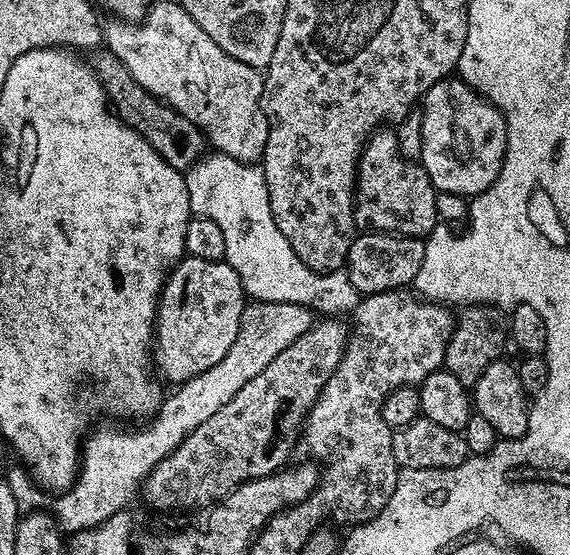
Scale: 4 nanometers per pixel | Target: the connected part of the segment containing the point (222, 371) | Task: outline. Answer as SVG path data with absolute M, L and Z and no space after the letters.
M251 300L242 312L240 331L236 343L228 347L228 355L214 367L208 367L200 375L181 382L174 394L167 396L158 407L158 412L145 422L143 429L98 429L85 438L80 450L80 468L73 485L59 492L58 497L48 506L49 512L63 534L73 535L81 529L94 529L104 524L112 515L123 512L126 505L139 492L146 476L200 423L216 415L248 379L256 379L284 347L296 343L304 331L314 326L316 317L308 306L294 302L266 302Z

